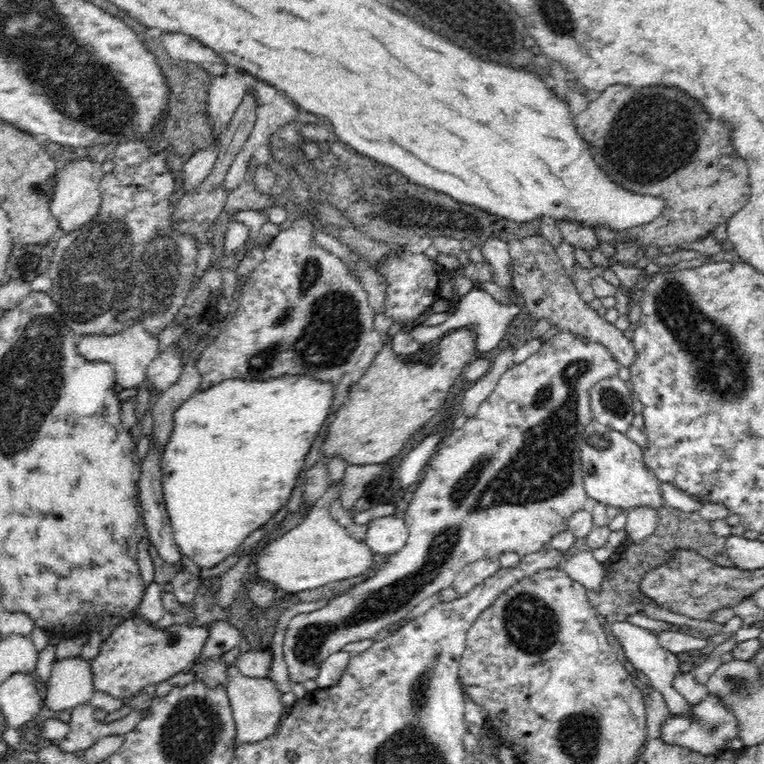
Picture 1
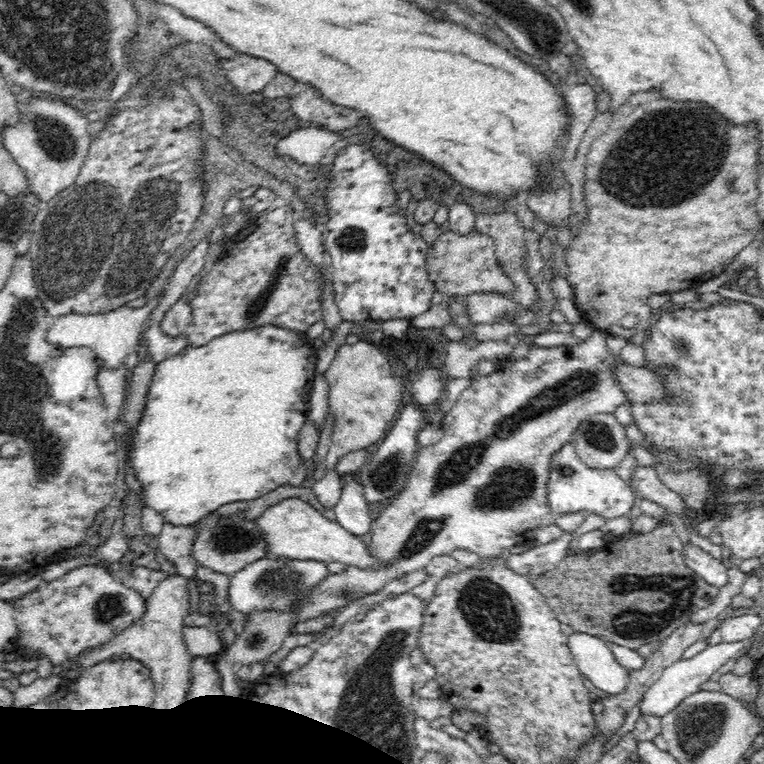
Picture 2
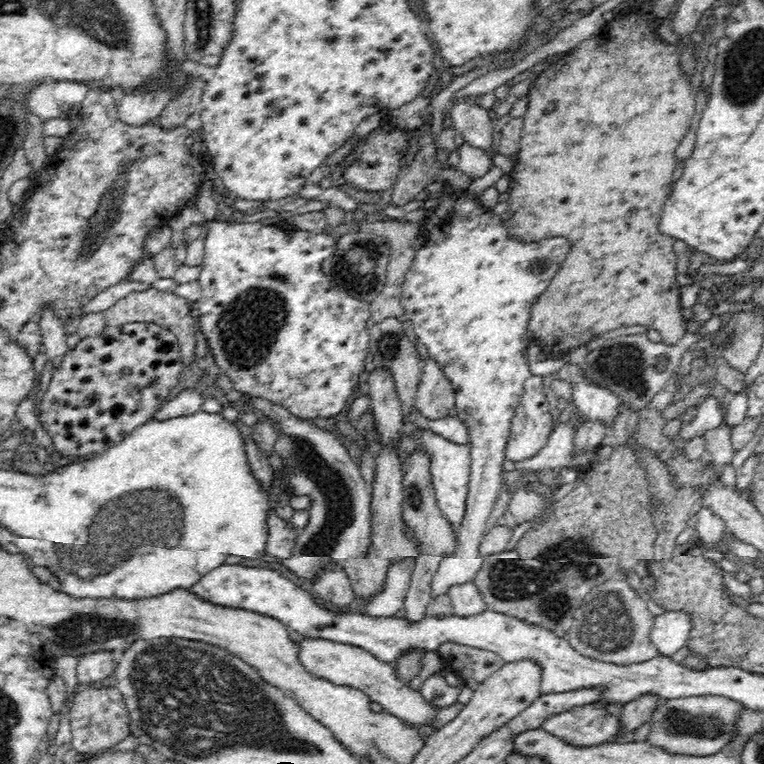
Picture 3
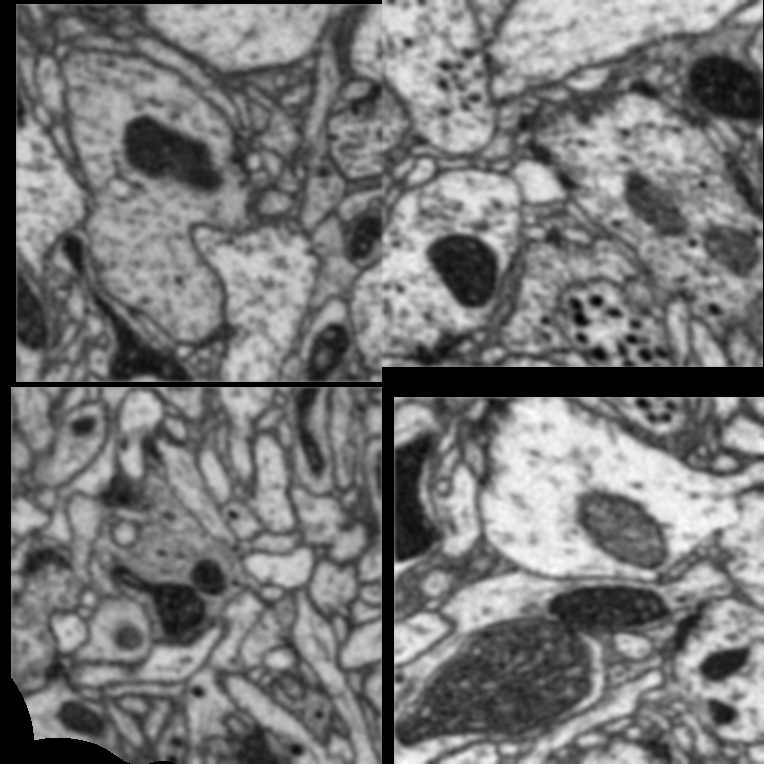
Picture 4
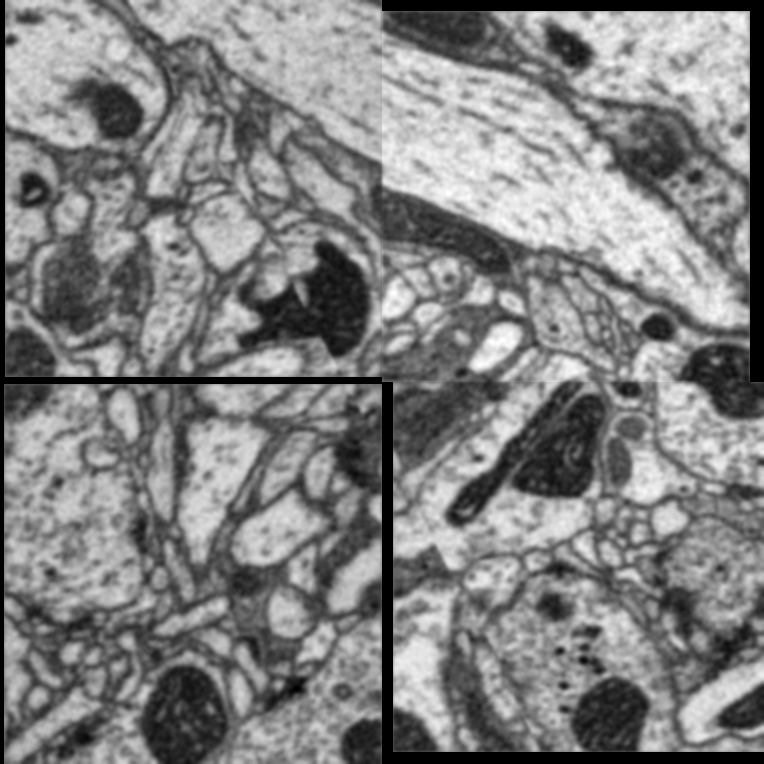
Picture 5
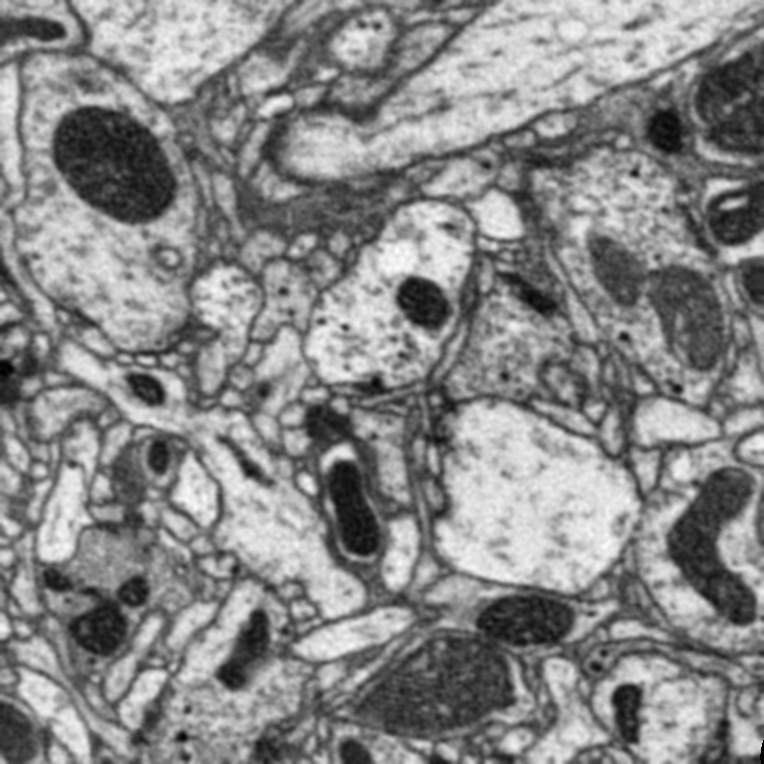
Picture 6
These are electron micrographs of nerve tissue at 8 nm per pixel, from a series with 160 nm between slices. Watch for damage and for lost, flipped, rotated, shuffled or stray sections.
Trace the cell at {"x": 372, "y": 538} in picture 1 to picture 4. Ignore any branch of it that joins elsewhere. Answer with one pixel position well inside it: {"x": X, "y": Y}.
{"x": 460, "y": 520}

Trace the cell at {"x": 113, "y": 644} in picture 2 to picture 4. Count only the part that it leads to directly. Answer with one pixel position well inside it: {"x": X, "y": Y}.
{"x": 637, "y": 647}

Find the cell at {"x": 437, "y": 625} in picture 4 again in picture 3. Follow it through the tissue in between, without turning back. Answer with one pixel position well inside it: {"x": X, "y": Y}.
{"x": 349, "y": 667}

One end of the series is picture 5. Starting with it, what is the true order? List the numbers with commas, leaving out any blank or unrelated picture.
5, 1, 2, 6, 4, 3

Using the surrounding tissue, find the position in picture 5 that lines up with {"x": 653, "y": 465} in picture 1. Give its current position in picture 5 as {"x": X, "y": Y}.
{"x": 657, "y": 456}

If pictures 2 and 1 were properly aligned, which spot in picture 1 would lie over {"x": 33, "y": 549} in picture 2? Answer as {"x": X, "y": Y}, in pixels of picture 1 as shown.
{"x": 53, "y": 611}

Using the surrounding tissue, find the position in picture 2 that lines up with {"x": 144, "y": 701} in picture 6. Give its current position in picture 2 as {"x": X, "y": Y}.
{"x": 559, "y": 673}

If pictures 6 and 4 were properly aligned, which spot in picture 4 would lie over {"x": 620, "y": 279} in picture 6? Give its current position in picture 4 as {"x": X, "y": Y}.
{"x": 646, "y": 221}

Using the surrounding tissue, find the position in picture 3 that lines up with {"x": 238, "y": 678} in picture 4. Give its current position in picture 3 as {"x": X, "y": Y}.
{"x": 520, "y": 675}

